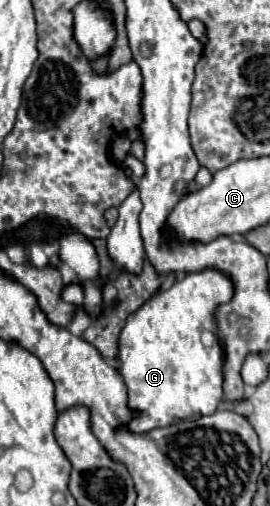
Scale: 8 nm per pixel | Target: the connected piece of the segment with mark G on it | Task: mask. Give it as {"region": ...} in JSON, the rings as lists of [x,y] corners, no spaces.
{"region":[[[204,270],[204,274],[186,274],[172,288],[154,294],[140,310],[128,316],[126,326],[118,338],[118,370],[128,388],[128,408],[134,412],[132,420],[120,428],[130,432],[150,432],[154,428],[172,426],[182,420],[210,416],[222,402],[222,346],[204,346],[200,336],[204,330],[216,330],[214,310],[232,298],[232,282],[216,270]]]}

